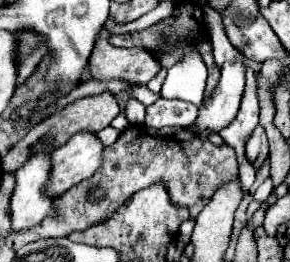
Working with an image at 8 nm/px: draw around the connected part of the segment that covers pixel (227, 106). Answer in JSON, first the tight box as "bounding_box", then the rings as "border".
{"bounding_box":[189,63,245,141],"border":[[[225,63],[217,87],[209,97],[203,99],[199,115],[195,123],[189,125],[189,131],[193,131],[195,137],[199,137],[201,141],[207,141],[209,135],[229,127],[229,123],[239,113],[243,87],[245,87],[243,63]]]}

